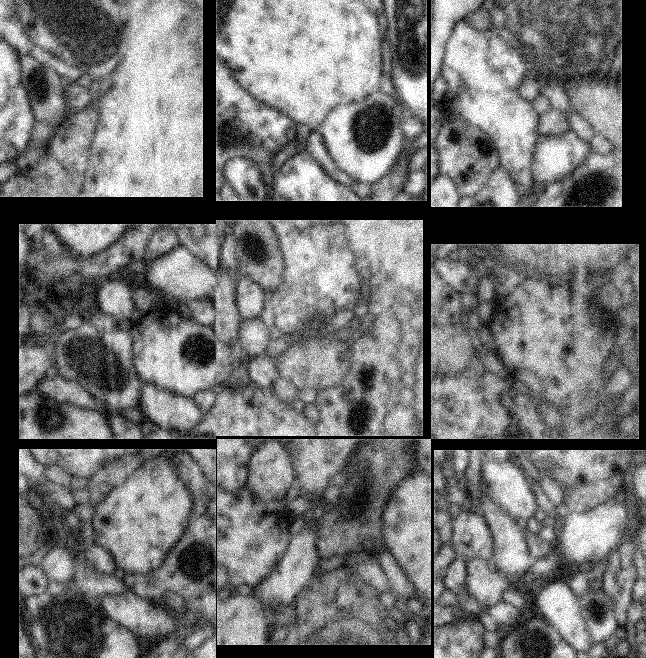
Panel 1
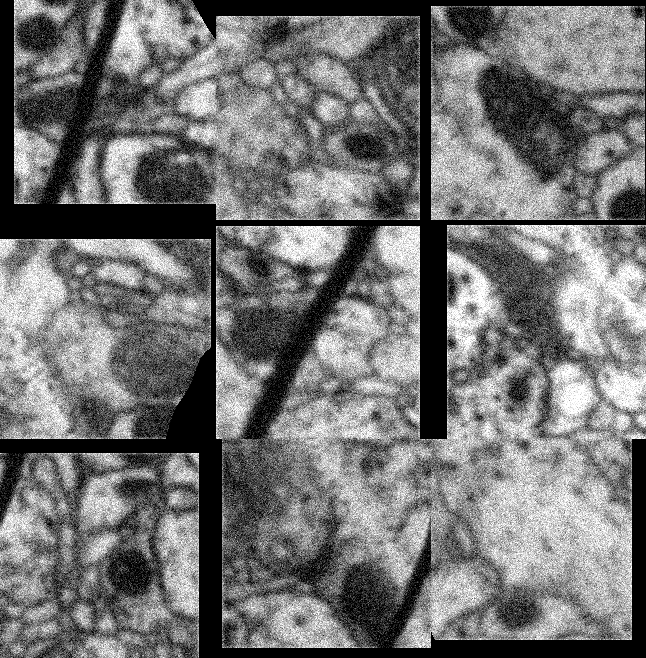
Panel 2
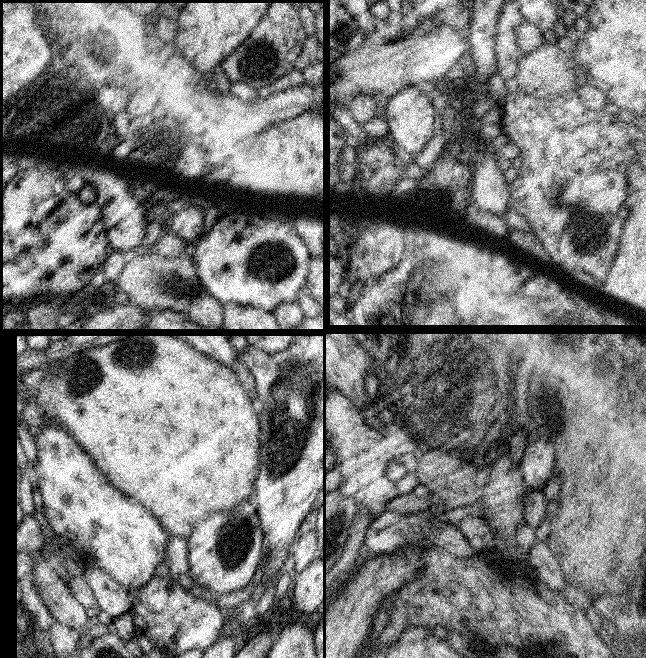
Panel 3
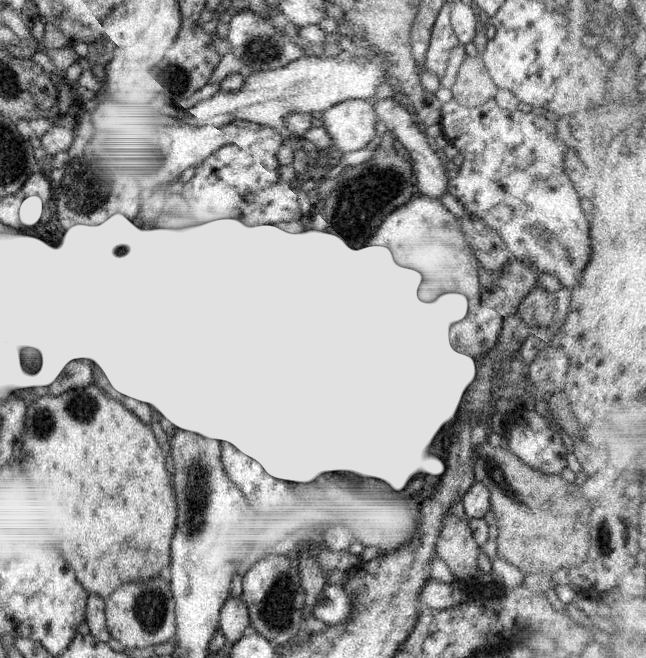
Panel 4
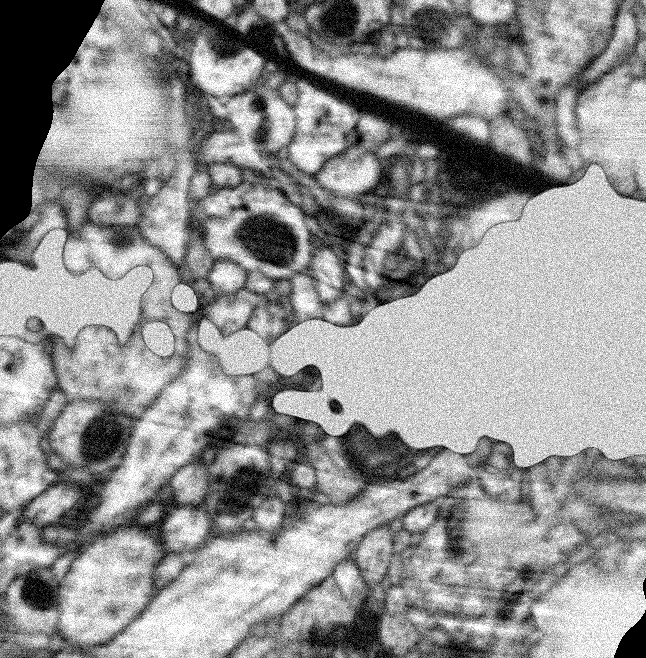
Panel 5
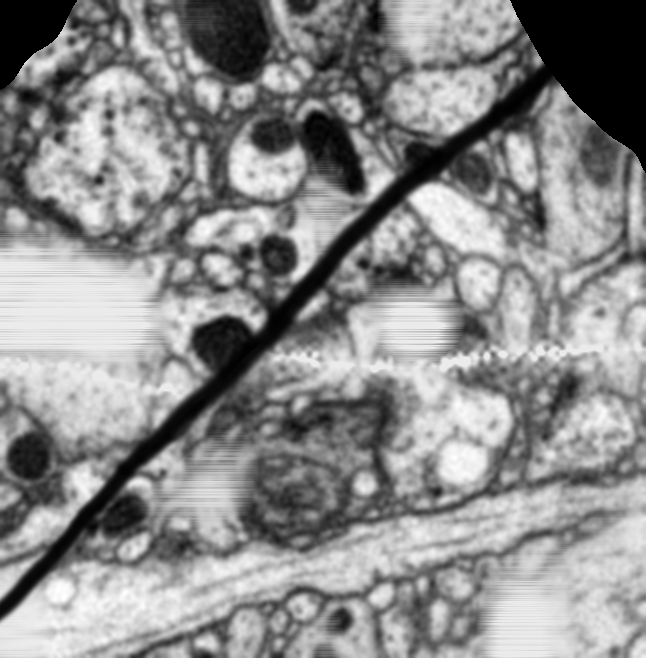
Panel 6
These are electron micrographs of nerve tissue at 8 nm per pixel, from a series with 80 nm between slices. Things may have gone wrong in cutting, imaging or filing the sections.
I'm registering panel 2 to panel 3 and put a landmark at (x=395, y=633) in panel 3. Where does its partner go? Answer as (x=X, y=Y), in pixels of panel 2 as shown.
(x=484, y=332)

